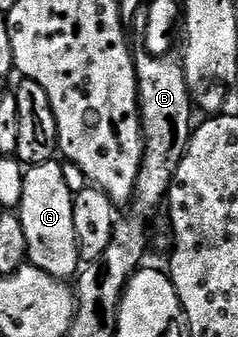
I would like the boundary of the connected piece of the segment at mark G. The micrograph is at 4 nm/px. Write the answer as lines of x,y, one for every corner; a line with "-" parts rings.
55,160
36,164
26,170
24,196
17,208
18,219
24,224
24,240
28,240
26,253
29,265
48,272
54,278
70,280
79,273
76,220
72,220
75,191
62,171
63,163

